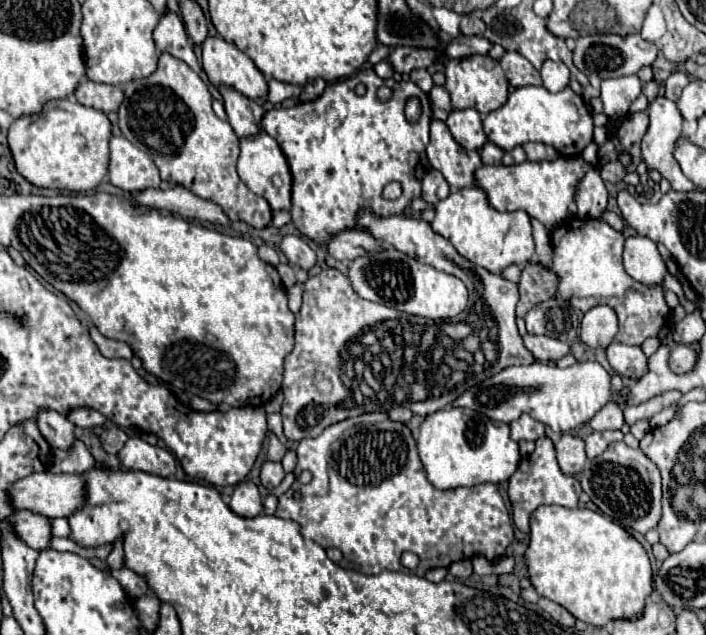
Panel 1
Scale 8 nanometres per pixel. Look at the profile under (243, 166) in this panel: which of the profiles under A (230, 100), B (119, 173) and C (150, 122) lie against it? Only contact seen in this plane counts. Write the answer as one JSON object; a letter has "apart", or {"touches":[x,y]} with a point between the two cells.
{"A":{"touches":[251,135]},"B":"apart","C":{"touches":[246,184]}}

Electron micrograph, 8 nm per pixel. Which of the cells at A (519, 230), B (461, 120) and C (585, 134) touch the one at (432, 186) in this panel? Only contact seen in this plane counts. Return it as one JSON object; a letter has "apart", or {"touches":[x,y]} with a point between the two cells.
{"A":{"touches":[441,200]},"B":"apart","C":"apart"}

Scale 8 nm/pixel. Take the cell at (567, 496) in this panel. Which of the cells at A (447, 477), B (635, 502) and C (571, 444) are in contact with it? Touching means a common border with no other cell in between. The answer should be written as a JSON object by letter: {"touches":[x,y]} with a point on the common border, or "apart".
{"A":{"touches":[515,470]},"B":{"touches":[580,485]},"C":{"touches":[558,464]}}

